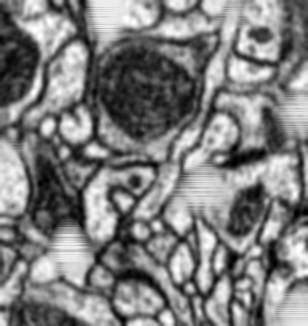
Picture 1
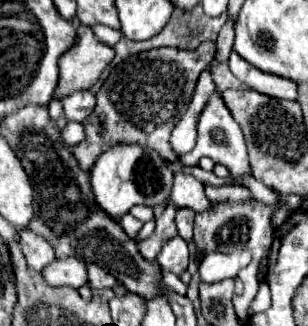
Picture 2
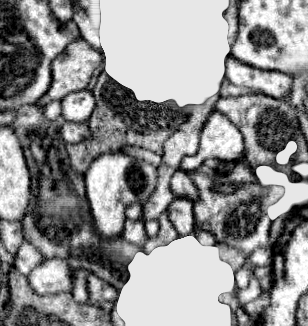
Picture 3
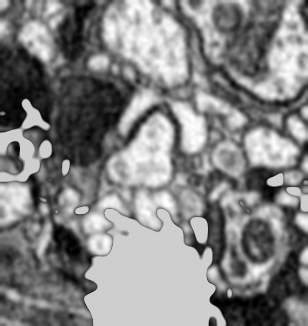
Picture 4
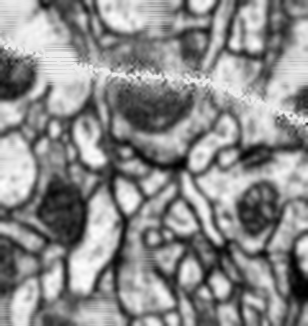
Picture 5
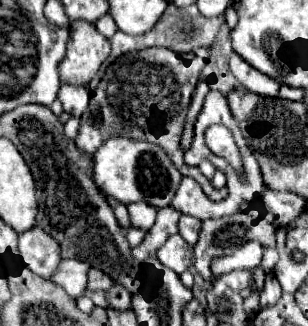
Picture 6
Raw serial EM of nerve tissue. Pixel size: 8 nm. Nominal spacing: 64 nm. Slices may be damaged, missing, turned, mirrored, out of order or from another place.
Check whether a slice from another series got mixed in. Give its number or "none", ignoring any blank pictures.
4

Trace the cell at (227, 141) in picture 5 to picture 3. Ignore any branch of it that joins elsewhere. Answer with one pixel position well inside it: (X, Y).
(222, 142)

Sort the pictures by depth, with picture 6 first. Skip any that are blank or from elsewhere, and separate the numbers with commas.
6, 2, 3, 1, 5

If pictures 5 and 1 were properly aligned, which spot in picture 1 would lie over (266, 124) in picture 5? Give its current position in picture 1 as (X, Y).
(260, 122)

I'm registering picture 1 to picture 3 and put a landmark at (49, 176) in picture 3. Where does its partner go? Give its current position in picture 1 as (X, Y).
(49, 184)

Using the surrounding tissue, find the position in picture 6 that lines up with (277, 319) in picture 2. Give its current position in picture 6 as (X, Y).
(287, 314)

